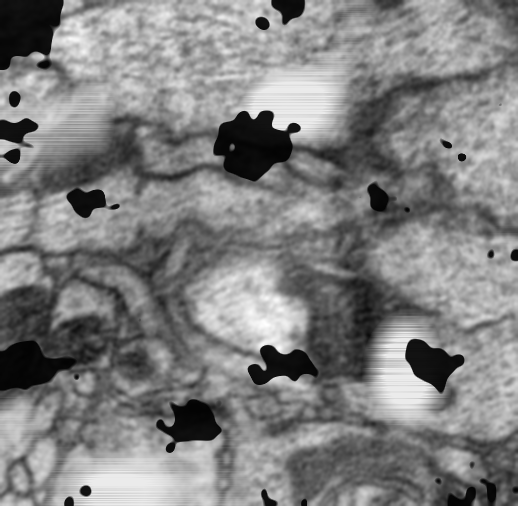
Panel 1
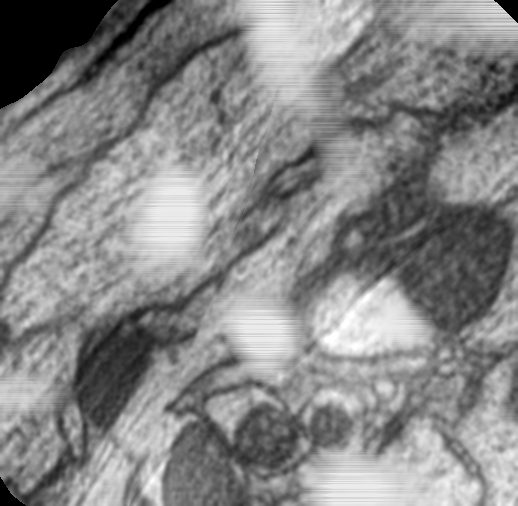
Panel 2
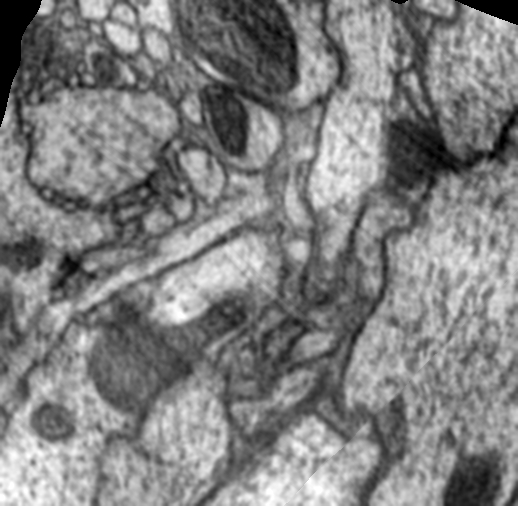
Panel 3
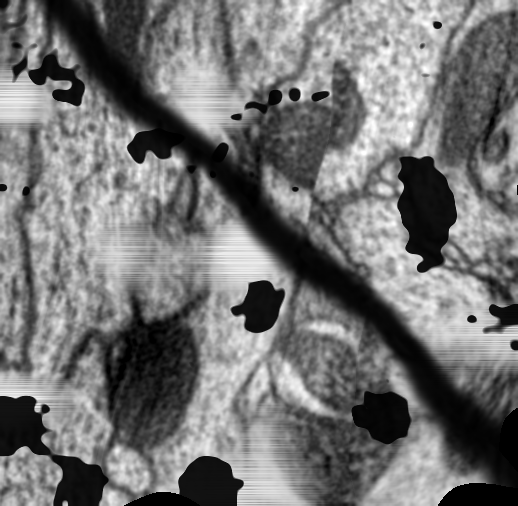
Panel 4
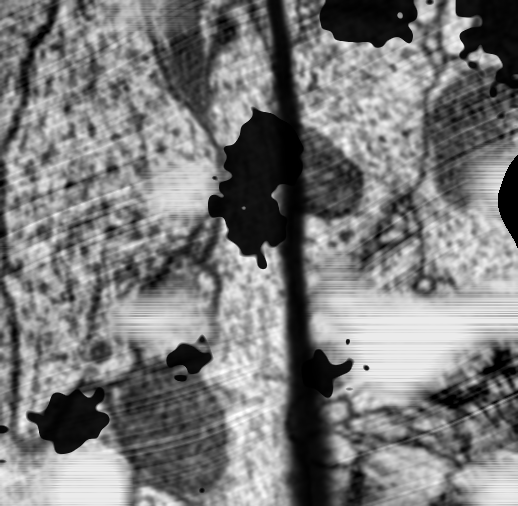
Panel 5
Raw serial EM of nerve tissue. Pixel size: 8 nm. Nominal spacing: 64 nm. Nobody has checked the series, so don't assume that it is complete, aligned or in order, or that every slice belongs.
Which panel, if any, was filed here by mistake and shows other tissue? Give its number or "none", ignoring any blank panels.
none

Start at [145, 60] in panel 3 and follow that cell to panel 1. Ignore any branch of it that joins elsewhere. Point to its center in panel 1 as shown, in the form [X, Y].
[69, 434]

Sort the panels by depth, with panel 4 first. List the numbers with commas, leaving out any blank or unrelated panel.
4, 5, 2, 1, 3

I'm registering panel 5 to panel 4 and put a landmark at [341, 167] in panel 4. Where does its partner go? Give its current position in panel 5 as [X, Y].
[351, 229]

